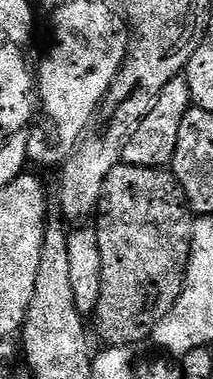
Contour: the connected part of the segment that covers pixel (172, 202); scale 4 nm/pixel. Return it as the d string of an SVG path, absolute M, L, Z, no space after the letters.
M120 162L115 169L111 169L111 173L107 173L107 181L103 181L103 193L95 212L95 230L102 258L102 289L97 308L91 314L92 322L97 322L102 344L132 348L133 343L148 340L159 321L167 317L185 284L194 218L194 212L185 199L185 191L172 170Z

